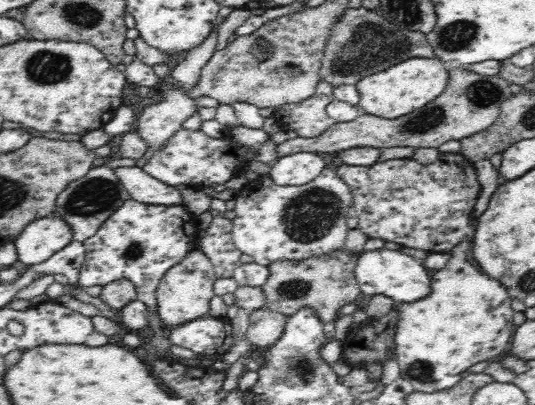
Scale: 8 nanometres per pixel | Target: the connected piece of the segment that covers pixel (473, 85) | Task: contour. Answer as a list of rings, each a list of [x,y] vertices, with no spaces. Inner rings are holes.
[[[457,67],[448,71],[445,91],[423,109],[416,109],[414,112],[393,120],[364,113],[353,121],[331,125],[319,137],[299,136],[288,140],[277,145],[277,150],[281,157],[297,152],[327,151],[335,154],[354,147],[438,148],[444,141],[469,137],[494,124],[499,117],[502,101],[505,101],[511,94],[511,83],[501,76],[482,76],[467,67]]]

